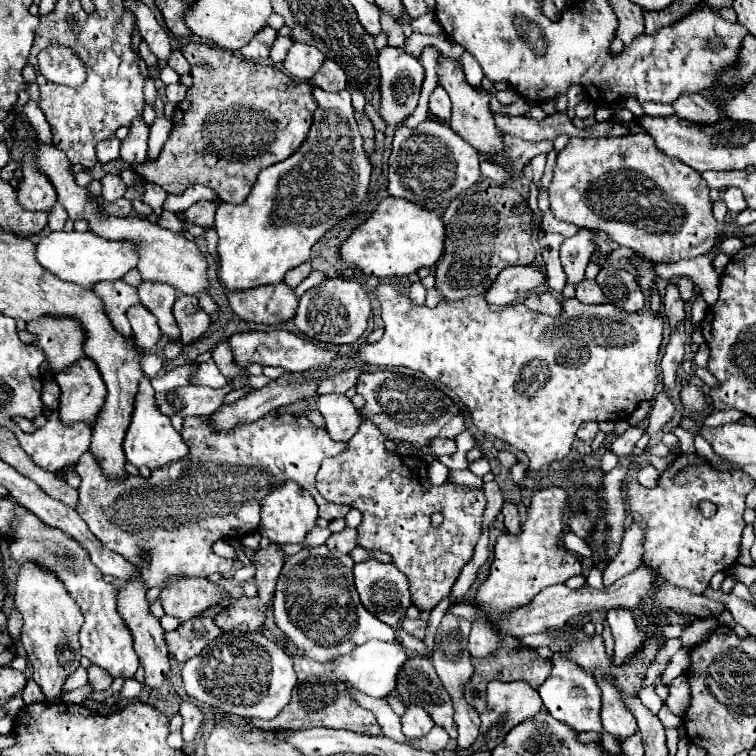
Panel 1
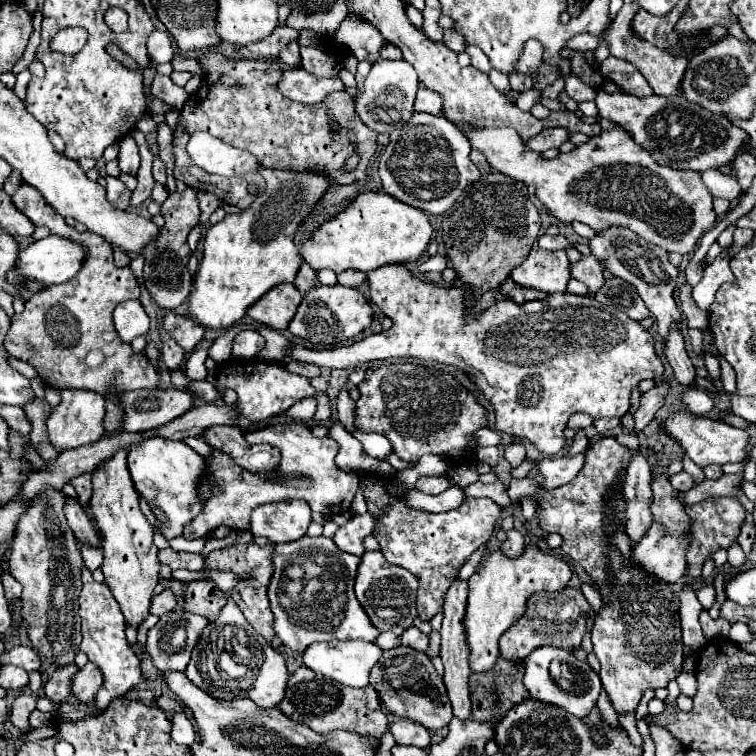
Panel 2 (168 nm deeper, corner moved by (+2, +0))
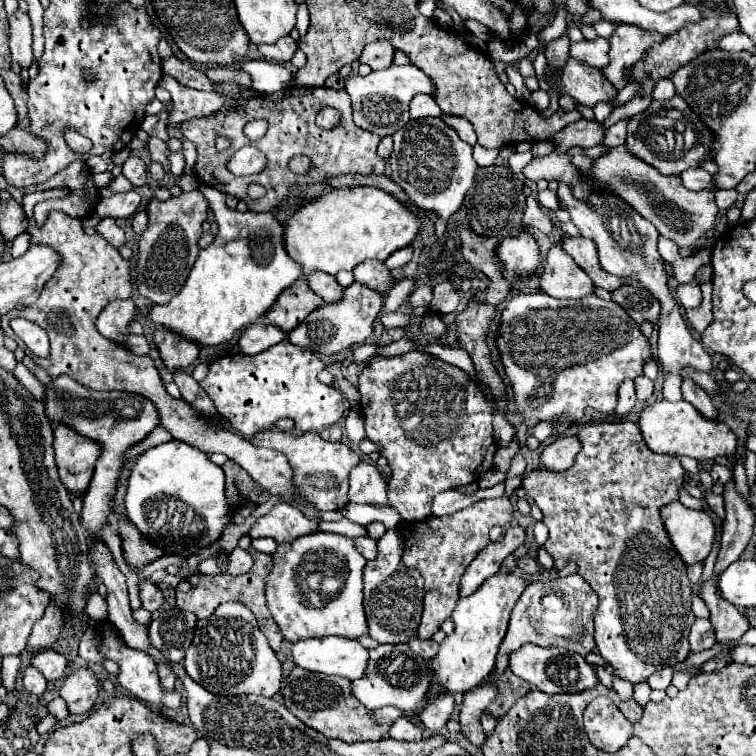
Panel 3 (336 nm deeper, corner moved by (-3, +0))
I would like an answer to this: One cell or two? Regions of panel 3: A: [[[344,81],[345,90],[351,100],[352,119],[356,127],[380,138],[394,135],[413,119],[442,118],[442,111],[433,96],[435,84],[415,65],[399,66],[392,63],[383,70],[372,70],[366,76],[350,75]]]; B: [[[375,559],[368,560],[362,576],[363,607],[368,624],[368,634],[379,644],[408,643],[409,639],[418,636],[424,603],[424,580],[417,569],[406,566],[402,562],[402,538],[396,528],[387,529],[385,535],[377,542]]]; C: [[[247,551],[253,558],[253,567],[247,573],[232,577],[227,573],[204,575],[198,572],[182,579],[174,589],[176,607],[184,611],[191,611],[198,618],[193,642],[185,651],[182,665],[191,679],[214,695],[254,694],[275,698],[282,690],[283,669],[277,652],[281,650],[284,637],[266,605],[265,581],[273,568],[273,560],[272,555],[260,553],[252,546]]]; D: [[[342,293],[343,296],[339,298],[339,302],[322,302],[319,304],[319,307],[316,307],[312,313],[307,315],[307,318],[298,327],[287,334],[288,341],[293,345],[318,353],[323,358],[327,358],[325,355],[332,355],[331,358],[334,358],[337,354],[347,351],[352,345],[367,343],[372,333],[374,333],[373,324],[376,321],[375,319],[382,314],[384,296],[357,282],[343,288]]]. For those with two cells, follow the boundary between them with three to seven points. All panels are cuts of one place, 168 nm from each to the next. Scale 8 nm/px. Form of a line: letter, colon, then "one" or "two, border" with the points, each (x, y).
A: two, border (432, 95), (420, 92), (410, 101), (408, 104), (410, 119)
B: one
C: two, border (198, 619), (207, 617), (222, 602), (238, 600), (255, 617), (268, 644), (276, 652)
D: one

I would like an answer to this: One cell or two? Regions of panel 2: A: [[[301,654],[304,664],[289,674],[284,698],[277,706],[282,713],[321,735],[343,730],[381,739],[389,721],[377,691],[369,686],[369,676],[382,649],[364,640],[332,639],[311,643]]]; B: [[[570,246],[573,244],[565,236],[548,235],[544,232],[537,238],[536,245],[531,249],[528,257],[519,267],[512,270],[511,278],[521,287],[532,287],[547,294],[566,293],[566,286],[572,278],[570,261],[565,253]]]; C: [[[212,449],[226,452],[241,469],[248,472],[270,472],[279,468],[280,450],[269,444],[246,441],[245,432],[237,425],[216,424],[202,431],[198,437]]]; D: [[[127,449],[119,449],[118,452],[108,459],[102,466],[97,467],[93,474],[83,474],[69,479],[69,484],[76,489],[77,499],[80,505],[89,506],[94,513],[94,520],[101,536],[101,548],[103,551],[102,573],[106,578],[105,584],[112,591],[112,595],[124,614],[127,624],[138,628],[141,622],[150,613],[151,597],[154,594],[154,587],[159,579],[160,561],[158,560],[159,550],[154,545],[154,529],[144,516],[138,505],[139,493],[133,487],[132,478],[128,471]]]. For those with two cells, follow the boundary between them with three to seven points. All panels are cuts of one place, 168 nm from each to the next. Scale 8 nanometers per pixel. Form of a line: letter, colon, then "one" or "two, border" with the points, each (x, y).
A: two, border (303, 665), (345, 686), (368, 686)
B: two, border (535, 245), (545, 250), (564, 250)
C: one
D: two, border (91, 474), (90, 485), (92, 491), (89, 505)

